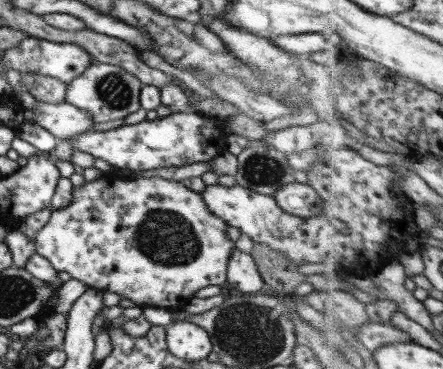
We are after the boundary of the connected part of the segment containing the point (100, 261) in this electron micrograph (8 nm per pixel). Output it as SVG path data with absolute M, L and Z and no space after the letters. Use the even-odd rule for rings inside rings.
M105 177L73 187L71 203L62 210L53 210L51 220L36 238L36 252L43 255L52 268L69 273L73 282L80 280L87 287L118 293L138 305L176 309L185 304L198 289L227 282L227 266L234 241L228 238L228 225L214 216L199 193L168 177L150 177L105 181Z

